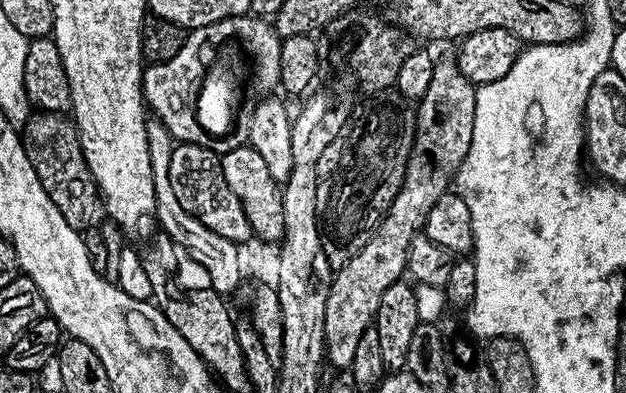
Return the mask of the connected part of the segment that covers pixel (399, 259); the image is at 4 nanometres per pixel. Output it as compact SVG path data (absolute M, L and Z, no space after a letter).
M455 59L436 60L430 86L415 109L416 136L412 140L402 186L366 246L362 246L362 250L358 250L358 254L354 254L344 268L335 269L326 298L324 319L324 352L328 364L344 370L351 369L358 341L375 321L382 294L405 275L411 240L423 229L430 206L434 206L434 202L438 202L438 198L453 187L456 169L466 158L474 138L476 90L477 85L462 74Z

